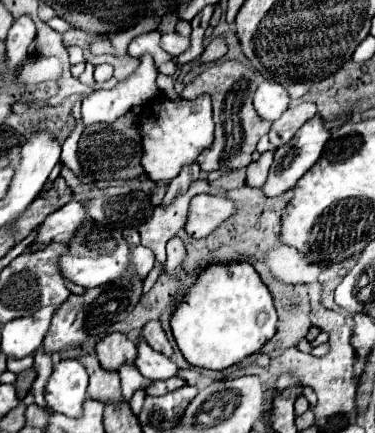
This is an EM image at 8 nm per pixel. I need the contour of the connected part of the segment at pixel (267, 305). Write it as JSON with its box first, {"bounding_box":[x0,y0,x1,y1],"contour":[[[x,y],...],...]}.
{"bounding_box":[170,261,278,371],"contour":[[[244,261],[206,265],[200,271],[200,275],[196,277],[196,281],[182,295],[182,299],[176,303],[176,309],[172,311],[172,317],[170,317],[170,327],[172,327],[174,339],[176,339],[182,355],[186,357],[186,361],[190,365],[206,367],[206,369],[214,369],[214,371],[222,371],[222,369],[246,359],[248,355],[260,351],[260,347],[274,337],[276,323],[278,323],[278,315],[276,315],[274,301],[272,301],[268,287],[264,285],[264,281],[256,273],[256,269]]]}

